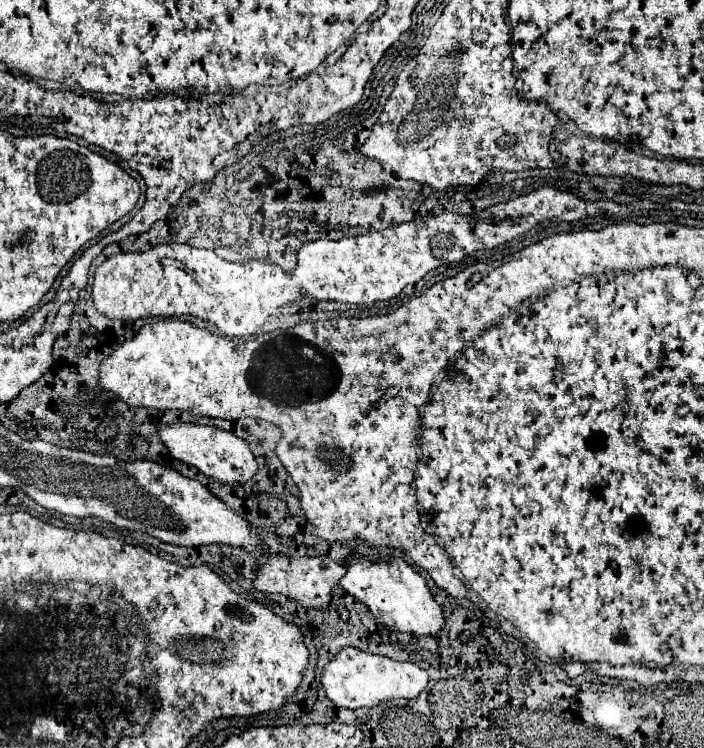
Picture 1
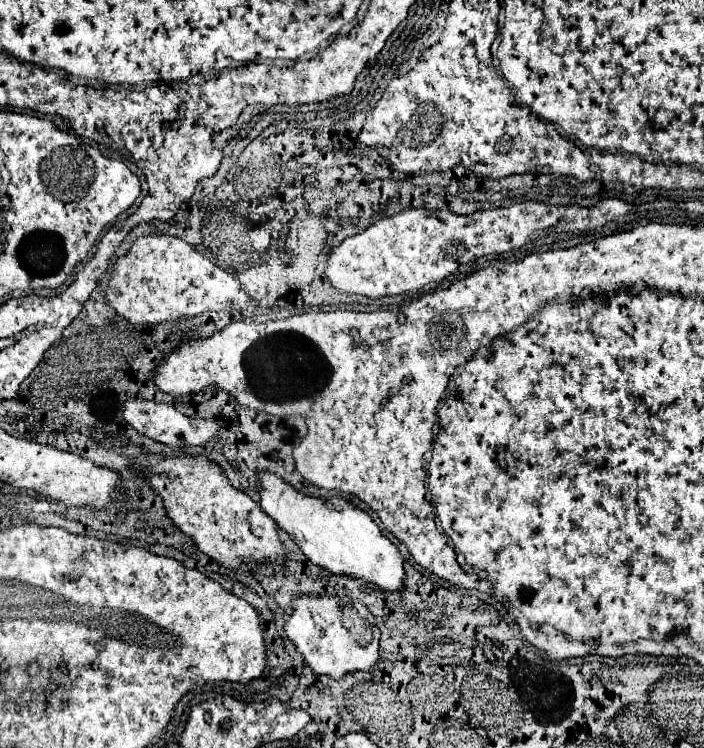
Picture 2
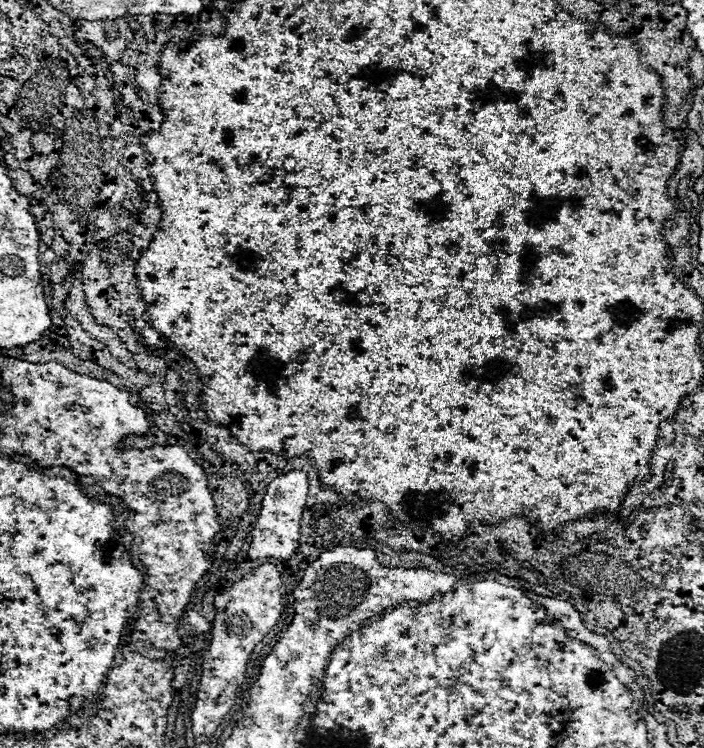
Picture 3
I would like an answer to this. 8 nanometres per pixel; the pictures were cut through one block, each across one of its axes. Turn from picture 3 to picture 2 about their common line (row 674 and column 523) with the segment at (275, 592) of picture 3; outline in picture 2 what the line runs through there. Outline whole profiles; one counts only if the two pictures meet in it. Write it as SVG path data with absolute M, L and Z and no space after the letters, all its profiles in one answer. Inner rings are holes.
M606 198L592 206L592 208L582 208L582 206L552 206L544 202L520 202L512 204L508 208L494 208L494 210L478 210L468 216L456 216L448 210L424 210L424 208L410 208L398 216L392 218L382 218L370 224L366 230L358 232L356 236L346 238L340 246L332 248L326 264L326 278L330 284L344 294L360 294L360 296L394 296L402 294L408 290L420 290L428 282L442 282L450 272L454 272L460 264L468 264L480 256L486 254L502 254L514 248L520 248L526 244L528 234L534 230L558 230L558 232L574 232L576 230L594 230L598 226L604 226L608 220L614 220L622 212L622 202L614 198Z

